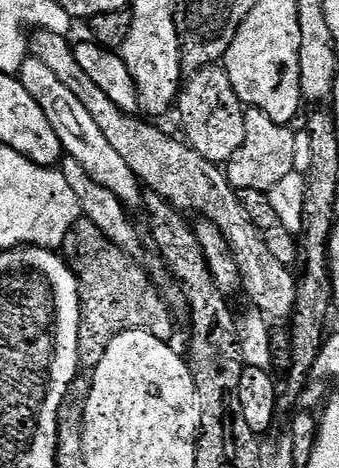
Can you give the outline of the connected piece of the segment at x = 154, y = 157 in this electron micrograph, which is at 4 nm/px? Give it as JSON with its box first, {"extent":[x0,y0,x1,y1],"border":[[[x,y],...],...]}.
{"extent":[28,30,296,321],"border":[[[37,30],[30,35],[28,55],[45,63],[55,73],[55,78],[59,78],[59,82],[63,82],[63,86],[67,86],[67,90],[71,90],[79,102],[83,102],[87,114],[91,114],[91,119],[99,125],[103,138],[111,142],[119,158],[131,166],[133,173],[148,191],[162,196],[182,214],[198,212],[196,215],[200,219],[215,222],[233,251],[244,295],[249,295],[249,304],[266,317],[277,319],[274,321],[288,321],[295,306],[296,275],[290,265],[277,261],[271,255],[271,250],[267,250],[267,242],[263,242],[259,230],[255,230],[247,210],[243,210],[238,189],[230,184],[228,175],[218,165],[207,162],[207,158],[200,156],[188,143],[180,139],[172,140],[167,133],[160,132],[153,125],[156,123],[124,113],[115,106],[79,66],[73,49],[74,45],[66,37]]]}

